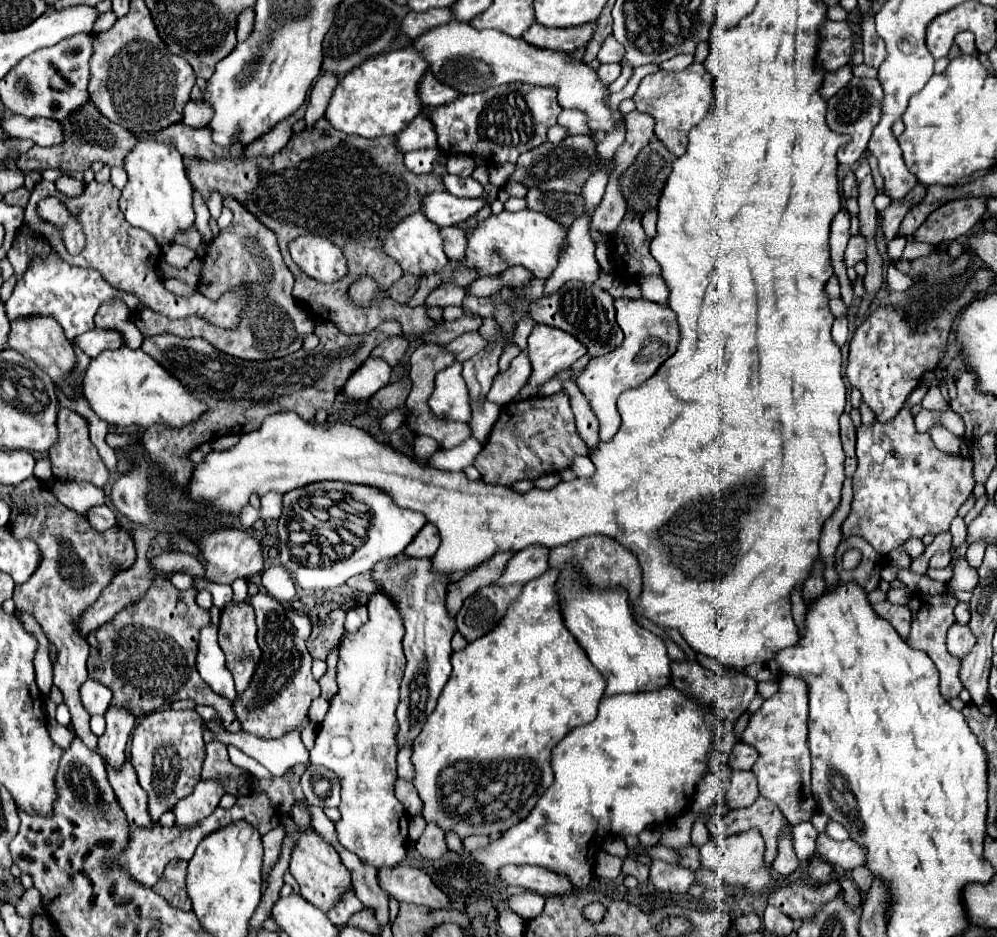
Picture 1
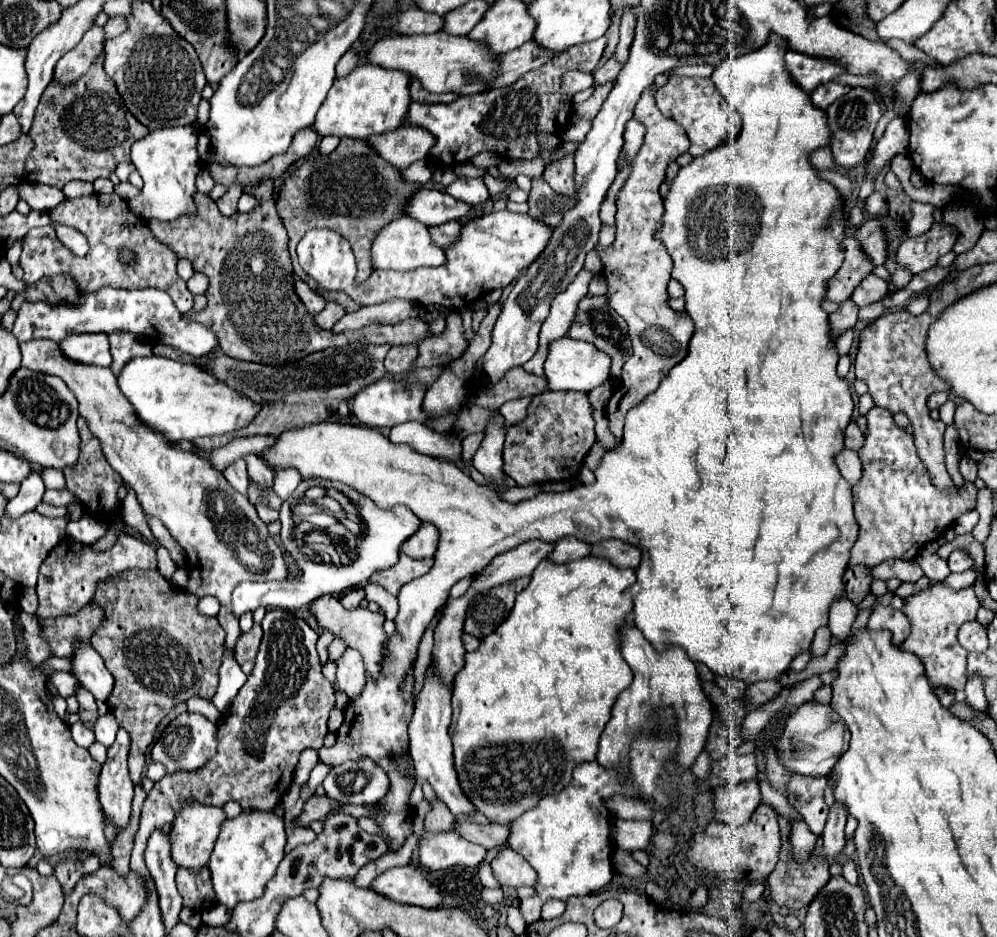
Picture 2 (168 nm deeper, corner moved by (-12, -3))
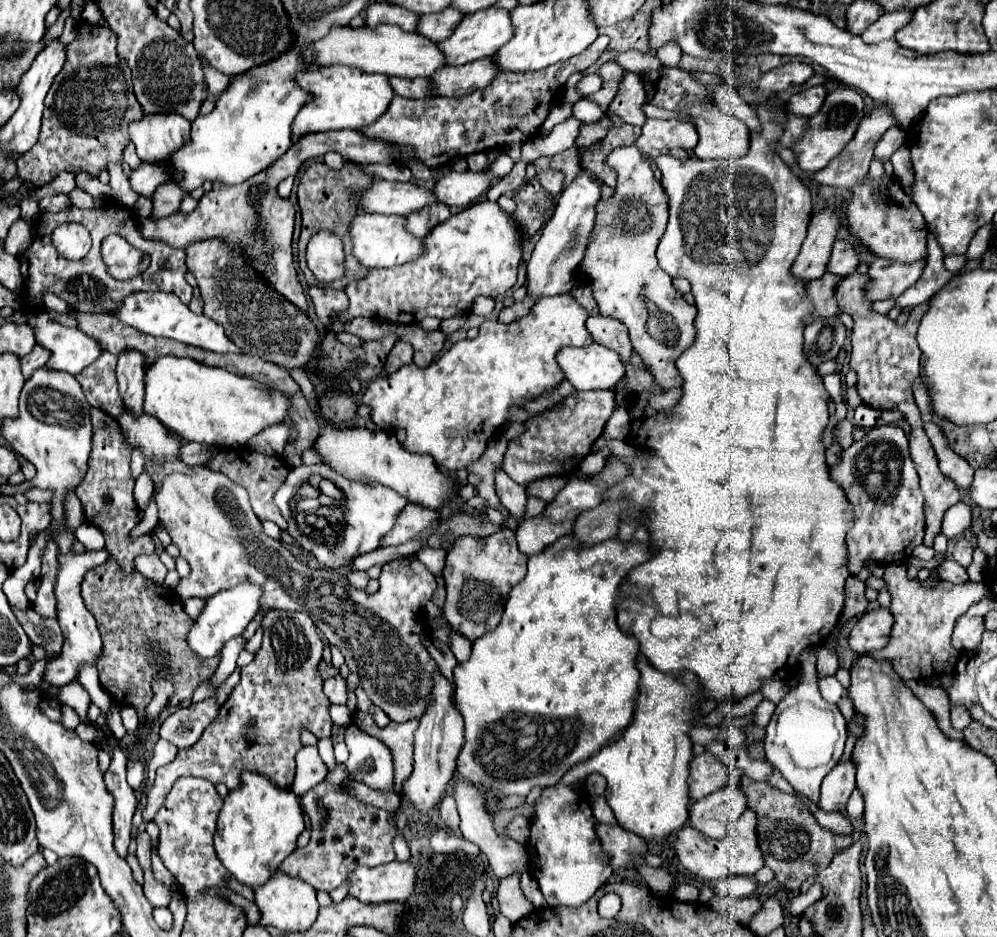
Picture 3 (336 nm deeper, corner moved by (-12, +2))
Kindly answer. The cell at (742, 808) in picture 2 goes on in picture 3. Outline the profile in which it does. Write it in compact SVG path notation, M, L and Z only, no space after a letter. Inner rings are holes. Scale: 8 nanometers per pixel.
M724 787L690 807L692 825L704 835L724 837L728 823L734 825L746 809L746 795L740 787Z

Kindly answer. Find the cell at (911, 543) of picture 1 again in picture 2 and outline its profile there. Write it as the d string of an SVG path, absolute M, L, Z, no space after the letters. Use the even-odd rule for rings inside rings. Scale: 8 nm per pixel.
M922 550L916 558L916 562L920 564L920 568L924 570L924 574L932 580L932 582L940 582L940 580L946 580L950 576L950 568L946 564L946 560L942 560L940 556L936 554L930 554L926 550Z

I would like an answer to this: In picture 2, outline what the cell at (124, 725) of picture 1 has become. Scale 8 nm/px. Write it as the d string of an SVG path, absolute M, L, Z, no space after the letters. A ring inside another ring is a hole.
M124 728L118 732L116 742L108 748L108 760L102 766L100 774L100 802L104 812L112 824L120 830L128 826L132 798L134 798L134 784L128 774L128 750L130 750L130 736Z

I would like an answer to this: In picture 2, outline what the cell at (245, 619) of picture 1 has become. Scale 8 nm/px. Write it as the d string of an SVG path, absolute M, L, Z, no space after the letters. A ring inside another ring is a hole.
M254 624L252 630L248 634L240 634L238 644L236 644L236 662L240 664L240 668L248 674L254 668L254 660L258 654L258 646L262 640L262 628L260 624Z

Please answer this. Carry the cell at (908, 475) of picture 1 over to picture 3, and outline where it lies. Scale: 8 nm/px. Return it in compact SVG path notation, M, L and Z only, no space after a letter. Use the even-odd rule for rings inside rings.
M878 425L868 429L860 441L856 441L842 453L842 461L836 467L830 467L830 475L834 477L834 481L842 483L848 501L854 505L856 515L854 527L846 535L850 573L856 575L868 561L886 561L886 563L908 561L912 549L924 541L926 517L924 517L924 497L918 485L920 477L910 457L906 433L896 425Z

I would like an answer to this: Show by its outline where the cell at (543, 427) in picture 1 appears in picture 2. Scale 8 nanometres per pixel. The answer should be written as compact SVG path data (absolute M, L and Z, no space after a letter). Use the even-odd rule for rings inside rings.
M544 392L528 406L528 416L506 430L504 472L518 486L578 478L584 456L596 442L592 406L584 392Z

